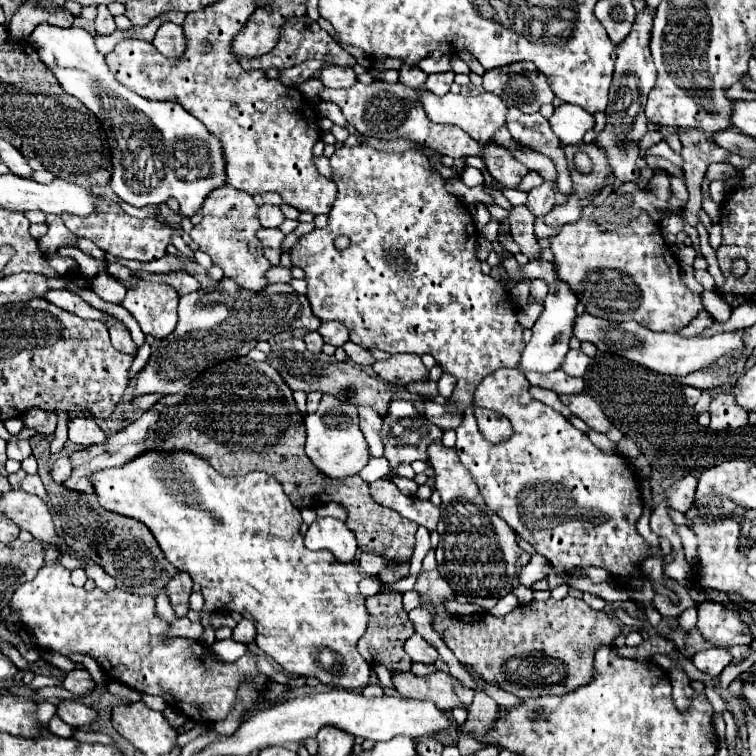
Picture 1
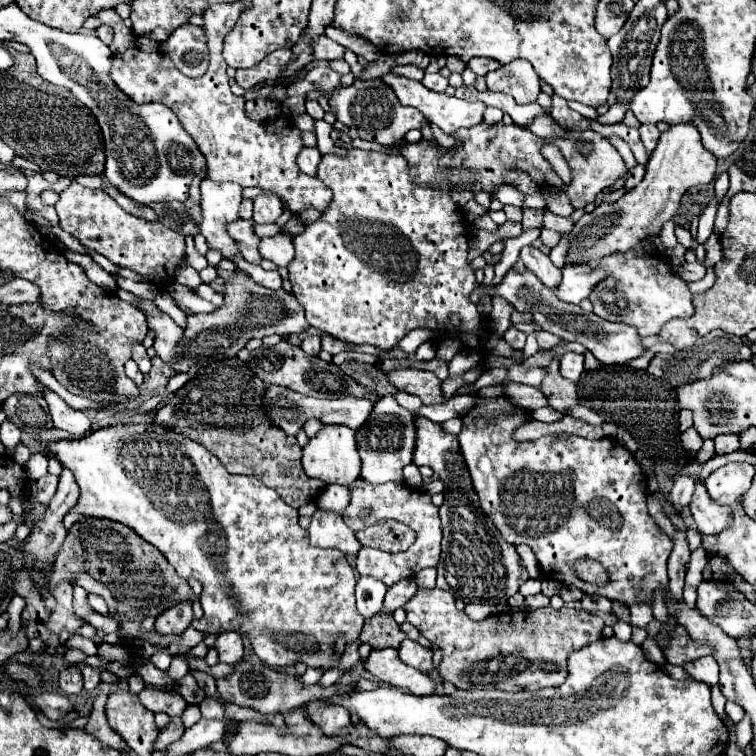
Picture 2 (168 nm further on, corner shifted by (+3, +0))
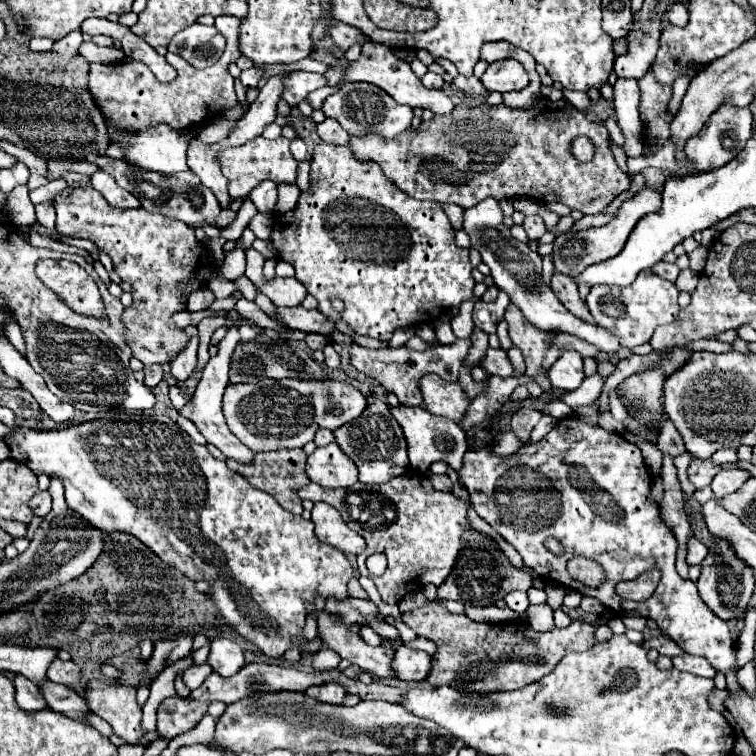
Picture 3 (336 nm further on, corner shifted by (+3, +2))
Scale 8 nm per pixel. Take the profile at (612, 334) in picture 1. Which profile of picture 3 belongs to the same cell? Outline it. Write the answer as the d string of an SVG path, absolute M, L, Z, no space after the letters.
M487 197L481 203L477 203L477 207L465 209L463 211L463 231L471 237L471 247L481 253L481 261L491 269L491 277L493 277L495 285L509 295L511 303L515 303L533 325L537 325L543 331L561 331L561 333L575 335L587 343L599 347L605 353L615 353L621 347L619 339L615 335L611 335L609 331L605 331L599 325L591 325L591 323L577 319L573 313L569 313L565 309L565 305L555 297L555 293L549 287L545 287L545 283L541 279L541 255L533 253L529 249L529 245L519 243L513 237L507 237L509 227L503 223L503 211L501 211L497 199Z

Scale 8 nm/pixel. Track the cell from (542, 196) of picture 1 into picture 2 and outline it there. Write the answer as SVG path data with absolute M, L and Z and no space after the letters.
M523 209L523 229L543 225L543 209Z

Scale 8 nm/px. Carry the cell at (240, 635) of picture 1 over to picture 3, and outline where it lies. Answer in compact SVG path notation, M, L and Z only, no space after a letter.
M213 639L207 663L221 677L231 677L243 667L243 651L237 643L229 639Z

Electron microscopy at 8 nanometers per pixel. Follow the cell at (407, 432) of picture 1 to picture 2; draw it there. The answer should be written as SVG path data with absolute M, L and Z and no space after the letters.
M393 395L381 397L381 401L375 403L373 413L369 415L369 421L365 423L365 429L357 431L357 449L363 461L361 477L369 483L385 483L385 481L403 483L403 467L413 461L415 441L417 441L417 429L413 413L403 409Z

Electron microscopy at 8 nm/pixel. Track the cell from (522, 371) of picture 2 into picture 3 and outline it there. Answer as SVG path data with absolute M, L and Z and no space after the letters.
M487 349L485 357L479 361L479 367L483 367L487 371L487 375L499 375L499 377L513 375L513 367L503 349Z

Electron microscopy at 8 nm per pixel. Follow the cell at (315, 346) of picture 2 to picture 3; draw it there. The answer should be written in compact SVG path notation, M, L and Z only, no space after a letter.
M309 333L307 337L305 337L305 343L309 345L309 349L311 351L317 351L317 349L323 349L327 343L329 343L329 339L325 337L325 335L317 335L317 333Z

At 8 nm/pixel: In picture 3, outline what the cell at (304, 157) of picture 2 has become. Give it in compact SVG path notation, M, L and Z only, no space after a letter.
M297 137L297 139L291 141L291 155L293 155L297 161L307 161L307 159L309 159L309 151L307 151L303 139Z

